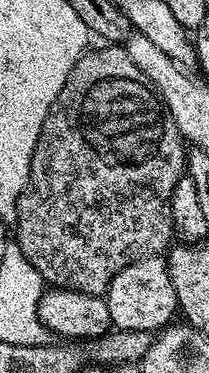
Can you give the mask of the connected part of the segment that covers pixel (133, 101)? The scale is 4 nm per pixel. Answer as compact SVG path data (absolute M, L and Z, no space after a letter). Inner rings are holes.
M102 45L99 51L93 49L87 50L78 60L72 69L72 73L68 73L68 81L64 81L64 89L60 89L60 93L56 97L56 101L52 105L52 109L48 113L48 117L42 126L40 137L36 141L36 149L34 156L30 162L30 176L26 182L26 188L23 189L22 195L18 198L18 206L16 208L16 224L18 223L18 236L16 242L18 247L24 253L24 257L28 257L28 261L32 261L32 265L40 274L43 280L51 288L61 289L63 291L75 291L76 293L88 293L89 295L105 296L108 285L112 281L112 277L116 277L116 273L120 273L120 269L124 269L128 265L132 265L132 261L140 261L149 255L161 255L171 246L172 240L176 235L176 228L174 225L174 218L172 217L172 205L170 198L172 197L172 189L176 189L176 181L180 181L183 175L188 171L188 147L184 142L182 134L176 129L176 121L172 121L172 117L166 112L166 106L160 102L157 94L142 80L140 69L136 69L136 65L132 65L132 57L128 57L125 46L122 45Z

